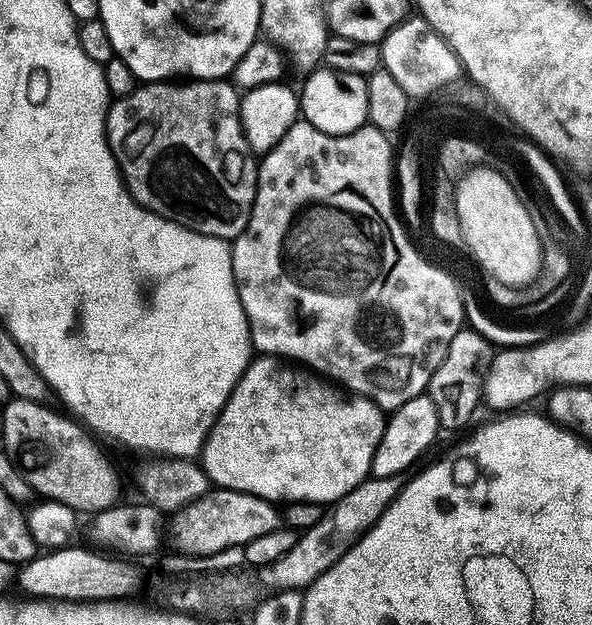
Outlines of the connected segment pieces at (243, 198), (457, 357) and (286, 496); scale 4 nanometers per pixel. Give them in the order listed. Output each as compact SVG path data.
M194 80L187 82L144 82L133 90L129 96L124 96L121 100L113 99L108 109L108 145L114 154L117 164L120 165L120 174L124 177L124 184L128 188L129 194L141 206L149 208L152 212L157 212L167 220L178 222L195 232L201 232L207 236L216 236L219 240L229 242L236 239L246 230L250 222L250 214L254 206L256 197L256 169L258 167L257 153L252 151L248 145L248 139L244 133L244 128L240 125L240 98L235 83L223 80Z
M465 326L460 329L458 334L454 334L454 342L450 342L450 346L446 350L446 358L442 358L438 370L434 370L426 393L438 410L441 429L448 430L448 428L462 427L475 414L476 407L481 407L484 398L484 380L488 377L488 371L496 353L497 349L494 344L472 326Z
M263 354L257 355L249 363L248 368L242 374L242 378L234 386L226 406L220 411L220 417L216 419L216 425L208 432L208 439L204 443L202 453L202 467L204 473L208 475L209 481L217 489L227 490L233 494L245 492L248 496L257 496L260 500L284 500L283 502L307 502L310 504L331 505L340 500L354 486L358 486L364 480L367 480L374 462L374 450L378 450L378 442L384 433L386 423L385 413L377 407L372 400L365 396L349 394L341 390L335 383L313 374L300 366L293 366L280 358L273 358Z

